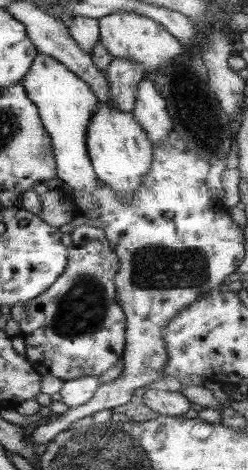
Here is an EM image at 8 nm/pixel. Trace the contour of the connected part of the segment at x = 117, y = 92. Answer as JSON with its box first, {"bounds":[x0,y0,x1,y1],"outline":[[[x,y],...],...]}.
{"bounds":[103,58,147,112],"outline":[[[114,58],[103,71],[110,86],[110,99],[105,103],[132,112],[138,82],[147,76],[144,66],[133,59]]]}

